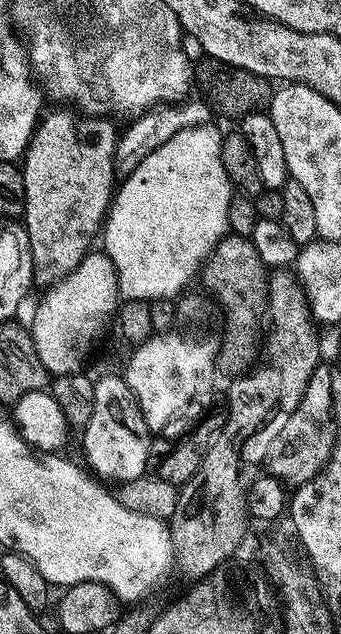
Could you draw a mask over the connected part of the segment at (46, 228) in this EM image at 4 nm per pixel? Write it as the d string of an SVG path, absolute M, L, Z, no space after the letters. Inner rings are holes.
M75 109L52 110L41 117L32 132L28 148L22 155L24 176L24 212L22 225L26 231L26 249L32 254L30 278L43 288L51 288L61 282L93 249L92 241L97 241L108 217L108 207L112 204L114 187L117 185L115 130L104 118L83 118Z

